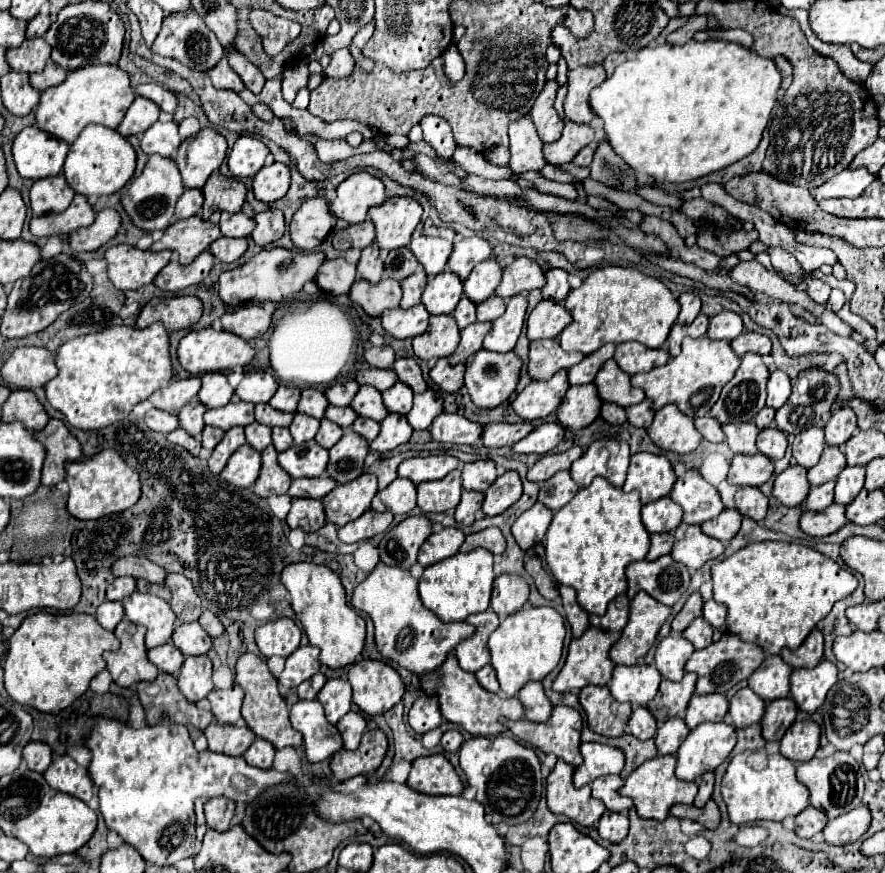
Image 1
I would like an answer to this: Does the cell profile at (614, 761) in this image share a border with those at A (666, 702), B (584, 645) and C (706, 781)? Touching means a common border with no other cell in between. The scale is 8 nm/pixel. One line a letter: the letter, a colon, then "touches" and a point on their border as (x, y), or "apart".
A: apart
B: apart
C: apart

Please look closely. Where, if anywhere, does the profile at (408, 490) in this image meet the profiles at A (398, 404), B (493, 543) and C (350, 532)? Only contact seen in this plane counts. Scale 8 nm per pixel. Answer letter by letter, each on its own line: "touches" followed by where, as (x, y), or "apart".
A: apart
B: apart
C: touches (381, 511)

